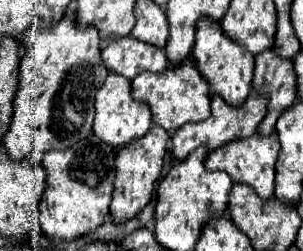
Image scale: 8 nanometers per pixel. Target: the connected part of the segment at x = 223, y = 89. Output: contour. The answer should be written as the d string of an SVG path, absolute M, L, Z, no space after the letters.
M199 20L197 34L195 34L193 60L199 68L199 74L209 82L209 96L221 96L229 106L241 106L247 100L247 96L251 92L255 58L251 52L247 52L245 46L231 42L223 34L219 22Z

